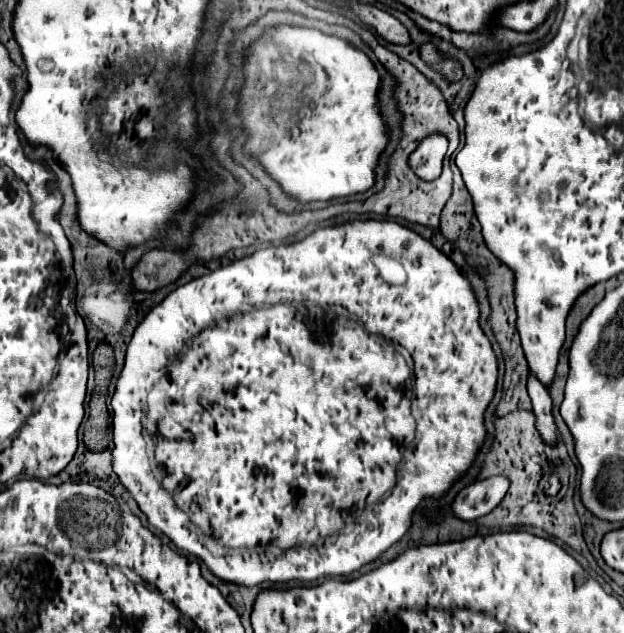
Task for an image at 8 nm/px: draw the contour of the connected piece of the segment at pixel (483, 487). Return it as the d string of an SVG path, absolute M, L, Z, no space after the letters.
M504 476L478 480L456 496L454 512L460 520L476 520L492 512L502 502L508 488L510 488L510 480Z

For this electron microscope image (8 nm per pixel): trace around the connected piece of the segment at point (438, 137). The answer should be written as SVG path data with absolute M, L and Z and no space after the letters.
M428 134L418 148L408 156L408 166L416 172L422 180L436 180L442 174L442 160L448 150L448 138L444 134Z

